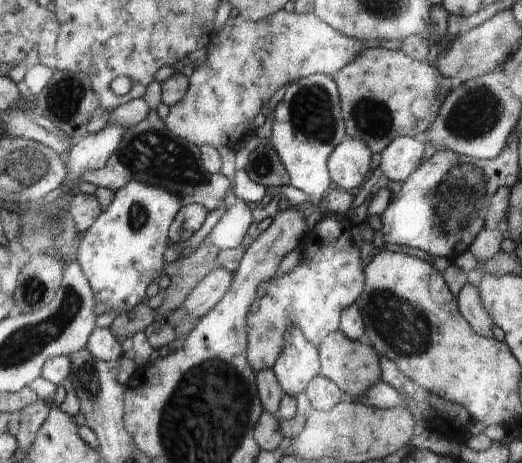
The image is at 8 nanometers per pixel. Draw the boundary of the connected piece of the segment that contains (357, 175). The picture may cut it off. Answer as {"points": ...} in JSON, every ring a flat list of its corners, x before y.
{"points":[[349,138,330,155,330,174,336,187,356,192,373,174,371,171,373,153,361,138]]}

